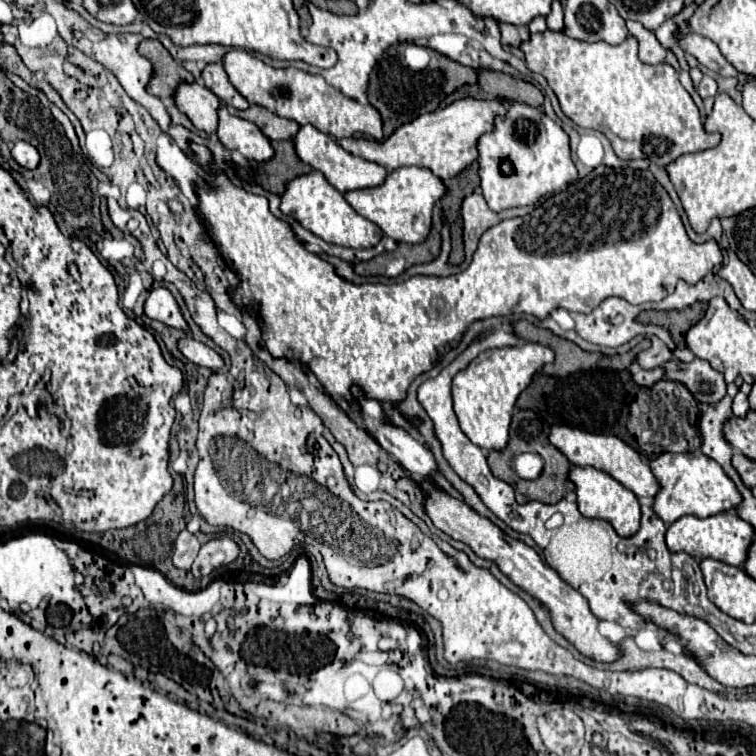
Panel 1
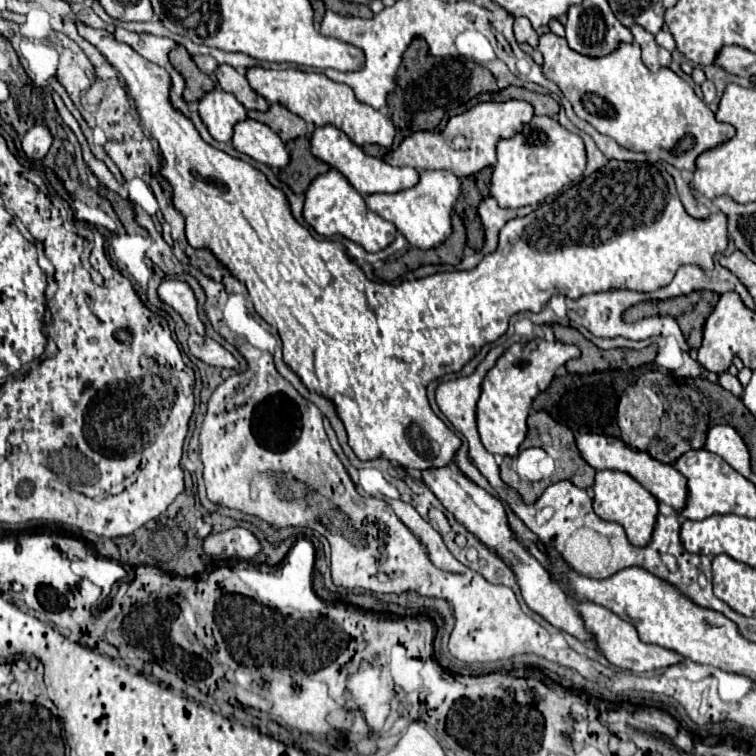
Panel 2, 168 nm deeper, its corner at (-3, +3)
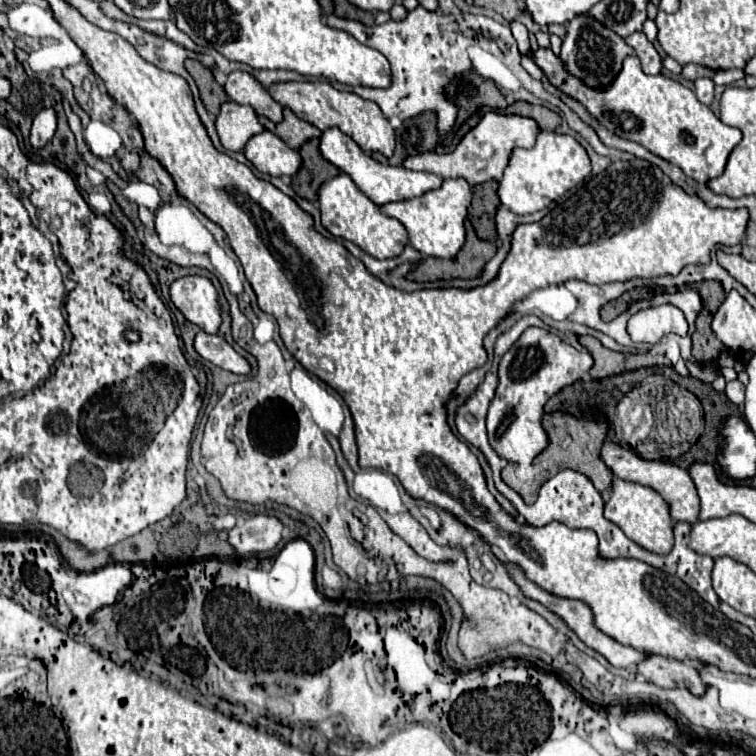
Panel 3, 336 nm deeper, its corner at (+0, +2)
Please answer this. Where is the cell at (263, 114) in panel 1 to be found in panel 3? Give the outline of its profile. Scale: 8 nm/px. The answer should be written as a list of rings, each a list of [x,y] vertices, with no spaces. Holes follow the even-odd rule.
[[[283,109],[283,121],[281,123],[273,123],[267,117],[259,117],[259,121],[265,125],[267,131],[281,137],[291,149],[299,149],[307,139],[321,135],[321,131],[317,127],[299,119],[291,109]]]

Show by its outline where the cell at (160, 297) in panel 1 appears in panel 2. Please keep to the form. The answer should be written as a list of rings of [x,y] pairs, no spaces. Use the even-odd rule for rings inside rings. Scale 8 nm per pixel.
[[[164,280],[158,288],[158,296],[164,304],[174,308],[194,332],[204,334],[204,324],[200,322],[198,310],[196,310],[196,298],[188,288],[188,284],[180,280]]]

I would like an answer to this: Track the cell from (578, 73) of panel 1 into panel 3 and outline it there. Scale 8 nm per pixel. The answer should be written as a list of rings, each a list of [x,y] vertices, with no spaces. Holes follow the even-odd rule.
[[[537,49],[533,53],[539,61],[537,65],[545,71],[549,81],[563,91],[565,95],[581,101],[589,115],[597,119],[605,129],[617,133],[623,139],[631,139],[641,143],[645,149],[655,153],[657,157],[677,165],[685,175],[695,179],[697,183],[709,183],[725,171],[727,157],[733,147],[743,139],[743,133],[735,127],[721,123],[715,113],[703,105],[691,89],[685,85],[665,77],[665,75],[647,75],[641,71],[639,57],[631,55],[623,61],[621,73],[607,89],[591,89],[577,77],[571,77],[561,59],[553,55],[551,49]],[[627,117],[635,117],[639,125],[631,131],[623,131],[621,123]]]

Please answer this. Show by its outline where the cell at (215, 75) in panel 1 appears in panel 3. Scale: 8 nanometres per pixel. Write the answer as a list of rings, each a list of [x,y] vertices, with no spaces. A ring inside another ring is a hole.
[[[243,71],[229,73],[225,91],[229,99],[241,105],[251,105],[257,115],[265,115],[275,123],[283,119],[283,107],[267,93],[267,89],[251,73]]]

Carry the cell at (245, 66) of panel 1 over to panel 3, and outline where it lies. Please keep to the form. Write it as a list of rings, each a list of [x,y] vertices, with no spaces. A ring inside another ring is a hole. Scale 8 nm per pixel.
[[[303,81],[303,83],[275,83],[269,87],[271,97],[289,107],[297,117],[325,131],[331,127],[339,127],[345,135],[349,135],[365,153],[383,153],[385,157],[393,155],[395,149],[395,131],[381,113],[379,105],[373,101],[365,101],[355,93],[337,91],[327,81]]]

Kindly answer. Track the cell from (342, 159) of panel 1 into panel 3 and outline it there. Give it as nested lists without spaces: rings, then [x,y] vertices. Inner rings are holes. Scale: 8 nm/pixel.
[[[337,127],[323,131],[323,135],[321,135],[321,153],[323,153],[323,157],[329,163],[333,163],[343,173],[347,173],[355,181],[355,185],[377,205],[385,205],[385,203],[393,203],[393,201],[405,201],[405,199],[415,199],[415,197],[425,195],[427,191],[439,189],[441,183],[443,183],[443,179],[433,175],[433,173],[417,173],[417,171],[409,171],[405,167],[381,165],[373,157],[365,155],[361,151],[361,147],[349,135],[339,131]]]

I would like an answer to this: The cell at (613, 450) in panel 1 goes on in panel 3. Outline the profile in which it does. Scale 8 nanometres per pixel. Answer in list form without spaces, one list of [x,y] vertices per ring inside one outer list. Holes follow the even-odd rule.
[[[605,441],[601,457],[609,465],[609,469],[613,471],[615,477],[625,479],[625,481],[643,483],[643,485],[655,489],[659,495],[663,495],[671,505],[671,517],[675,521],[685,521],[685,523],[695,523],[697,521],[697,517],[699,517],[699,497],[697,497],[695,483],[693,483],[691,475],[687,473],[687,469],[677,469],[677,465],[665,463],[665,461],[645,461],[639,455],[635,455],[633,451],[617,447],[609,441]]]

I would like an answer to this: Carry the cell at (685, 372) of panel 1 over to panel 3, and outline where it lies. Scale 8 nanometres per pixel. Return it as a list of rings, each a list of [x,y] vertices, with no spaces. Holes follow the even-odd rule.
[[[729,381],[727,383],[727,389],[725,389],[725,395],[729,397],[729,401],[733,401],[735,405],[741,405],[743,399],[745,399],[745,385],[741,381]]]

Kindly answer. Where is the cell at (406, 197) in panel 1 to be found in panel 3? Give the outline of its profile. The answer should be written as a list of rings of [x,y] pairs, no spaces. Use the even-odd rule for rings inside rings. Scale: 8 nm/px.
[[[445,179],[441,189],[429,191],[415,199],[381,205],[381,211],[389,217],[399,219],[405,225],[409,241],[419,253],[427,257],[455,259],[465,243],[465,219],[469,205],[471,205],[471,185],[465,179]]]

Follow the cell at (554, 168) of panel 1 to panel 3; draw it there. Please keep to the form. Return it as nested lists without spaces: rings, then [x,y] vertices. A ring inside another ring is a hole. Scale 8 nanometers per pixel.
[[[541,131],[533,149],[513,149],[509,165],[499,181],[501,205],[517,215],[541,211],[555,203],[591,175],[587,151],[569,135]]]

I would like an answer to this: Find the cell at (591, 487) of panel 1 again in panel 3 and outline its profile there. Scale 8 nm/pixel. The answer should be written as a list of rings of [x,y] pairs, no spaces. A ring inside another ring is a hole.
[[[613,479],[611,497],[605,503],[605,517],[613,521],[615,525],[619,525],[629,539],[633,539],[637,545],[653,553],[667,555],[673,549],[673,521],[671,521],[669,505],[651,487],[645,487],[641,483],[623,481],[623,479]]]

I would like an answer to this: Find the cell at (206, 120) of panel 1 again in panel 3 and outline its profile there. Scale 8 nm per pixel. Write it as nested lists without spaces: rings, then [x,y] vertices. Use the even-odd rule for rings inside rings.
[[[233,101],[221,105],[221,113],[217,117],[217,133],[227,151],[243,151],[247,141],[263,131],[265,127],[259,123],[257,113],[249,105]]]

